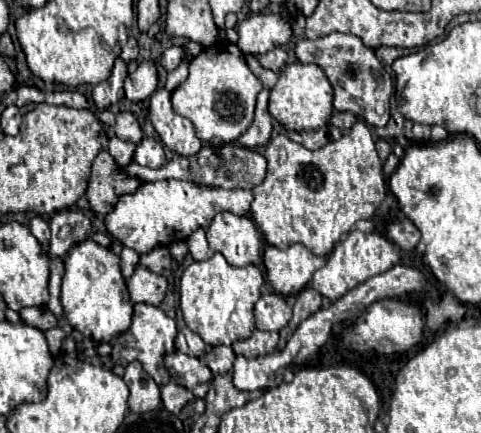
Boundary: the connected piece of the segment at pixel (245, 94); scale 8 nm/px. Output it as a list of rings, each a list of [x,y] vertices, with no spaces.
[[[222,40],[204,48],[192,62],[188,78],[172,92],[172,108],[188,118],[202,142],[210,146],[222,146],[240,138],[242,132],[254,120],[256,96],[262,90],[262,82],[250,72],[246,56],[236,44]]]

